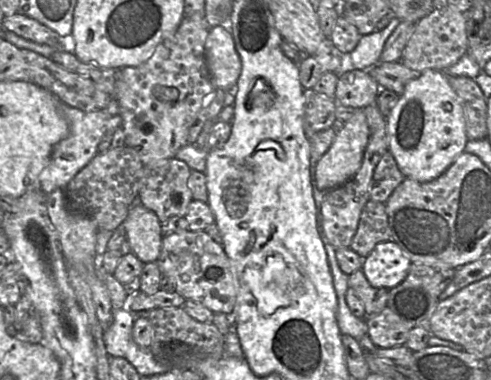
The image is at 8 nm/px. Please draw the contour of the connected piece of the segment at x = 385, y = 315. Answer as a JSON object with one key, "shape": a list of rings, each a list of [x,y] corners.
{"shape":[[[387,306],[378,314],[366,317],[368,336],[377,348],[403,346],[407,339],[408,328]]]}

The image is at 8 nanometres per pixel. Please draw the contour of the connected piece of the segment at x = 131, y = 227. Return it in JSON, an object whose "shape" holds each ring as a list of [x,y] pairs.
{"shape":[[[142,204],[132,206],[122,223],[131,252],[144,264],[159,258],[163,238],[161,225],[157,215]]]}

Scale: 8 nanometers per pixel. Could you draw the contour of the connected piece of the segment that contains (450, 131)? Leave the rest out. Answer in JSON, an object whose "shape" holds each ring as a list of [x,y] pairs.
{"shape":[[[427,69],[410,80],[399,97],[395,106],[386,117],[389,151],[406,178],[418,182],[429,182],[442,175],[465,152],[468,141],[466,136],[465,120],[460,98],[457,96],[448,81],[445,72]]]}

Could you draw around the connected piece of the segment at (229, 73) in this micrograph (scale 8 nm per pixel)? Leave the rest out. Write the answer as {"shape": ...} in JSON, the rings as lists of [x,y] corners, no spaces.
{"shape":[[[227,26],[210,27],[205,42],[205,57],[215,89],[233,90],[241,73],[241,59]]]}

